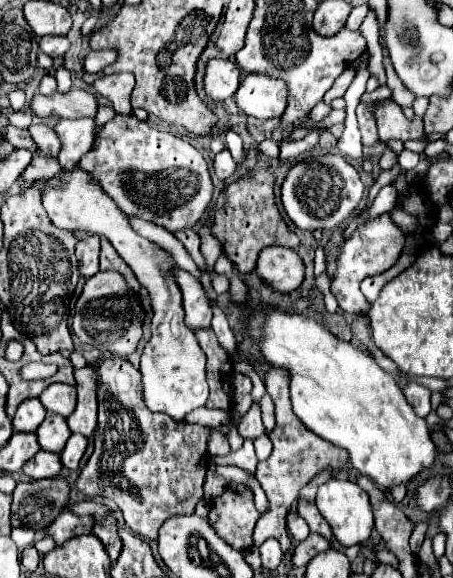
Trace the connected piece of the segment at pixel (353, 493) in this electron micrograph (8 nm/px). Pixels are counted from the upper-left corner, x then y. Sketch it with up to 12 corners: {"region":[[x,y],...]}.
{"region":[[331,478],[315,504],[343,546],[373,528],[369,496],[359,484]]}

